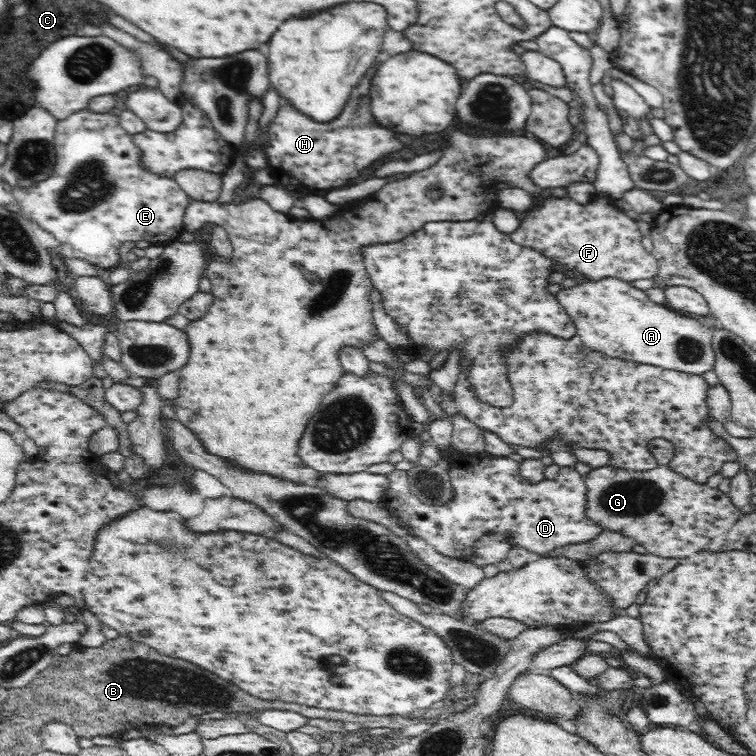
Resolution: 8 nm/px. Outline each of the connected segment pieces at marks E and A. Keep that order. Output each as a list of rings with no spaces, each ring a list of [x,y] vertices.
[[[84,108],[78,112],[68,116],[66,120],[58,120],[56,124],[56,134],[54,134],[53,142],[56,162],[52,169],[52,176],[46,180],[35,183],[28,188],[13,188],[11,194],[16,200],[16,204],[21,208],[20,214],[26,219],[37,224],[40,229],[54,235],[62,244],[72,246],[72,249],[78,254],[85,262],[94,264],[100,270],[114,270],[118,268],[122,259],[125,259],[120,254],[120,248],[124,242],[140,242],[140,240],[149,240],[154,246],[156,244],[164,244],[168,241],[174,241],[180,234],[186,230],[183,226],[186,207],[191,204],[189,197],[183,192],[181,187],[175,180],[170,180],[164,176],[158,176],[154,172],[148,172],[143,165],[139,164],[139,148],[136,148],[131,135],[126,132],[119,123],[119,118],[116,115],[109,113],[102,114],[90,112]]]
[[[615,277],[588,280],[587,283],[581,285],[560,289],[555,297],[568,315],[573,318],[577,336],[589,349],[612,358],[656,365],[660,368],[692,373],[696,376],[704,376],[706,372],[712,372],[716,366],[716,353],[714,353],[714,345],[712,345],[714,325],[704,325],[694,318],[676,314],[676,311],[670,312],[668,306],[652,302],[644,291],[630,286],[630,282],[618,280]]]

